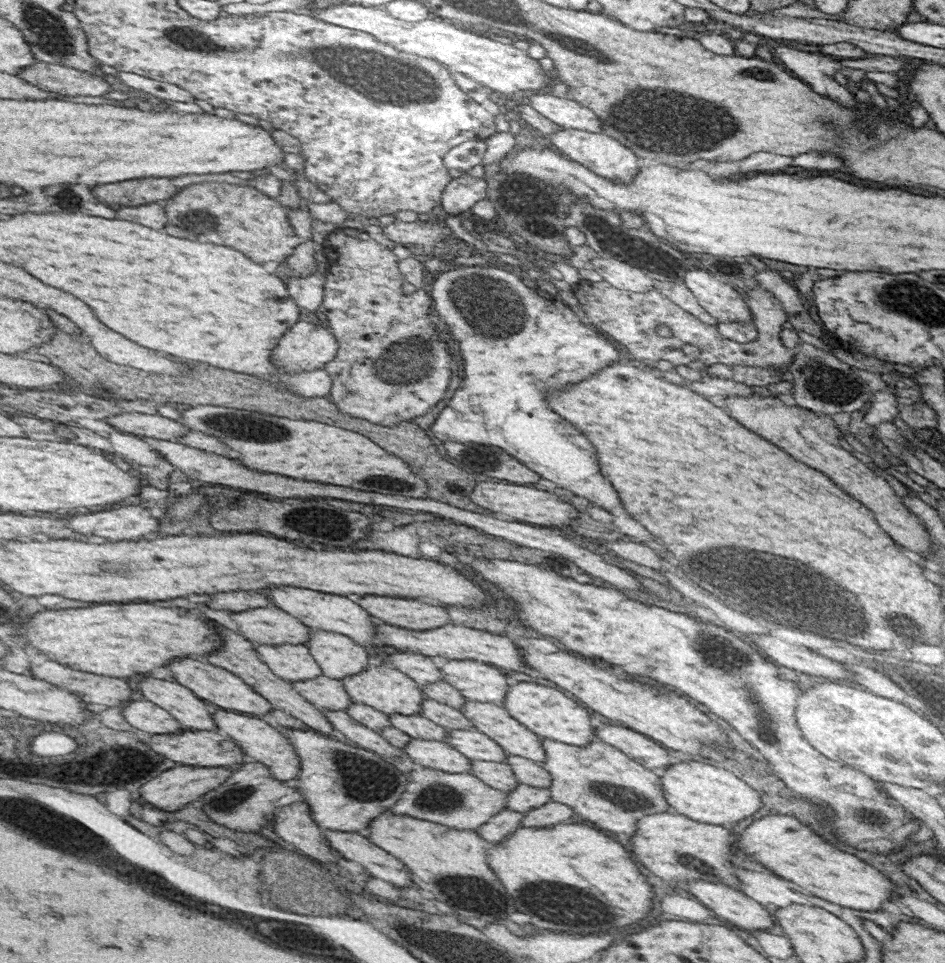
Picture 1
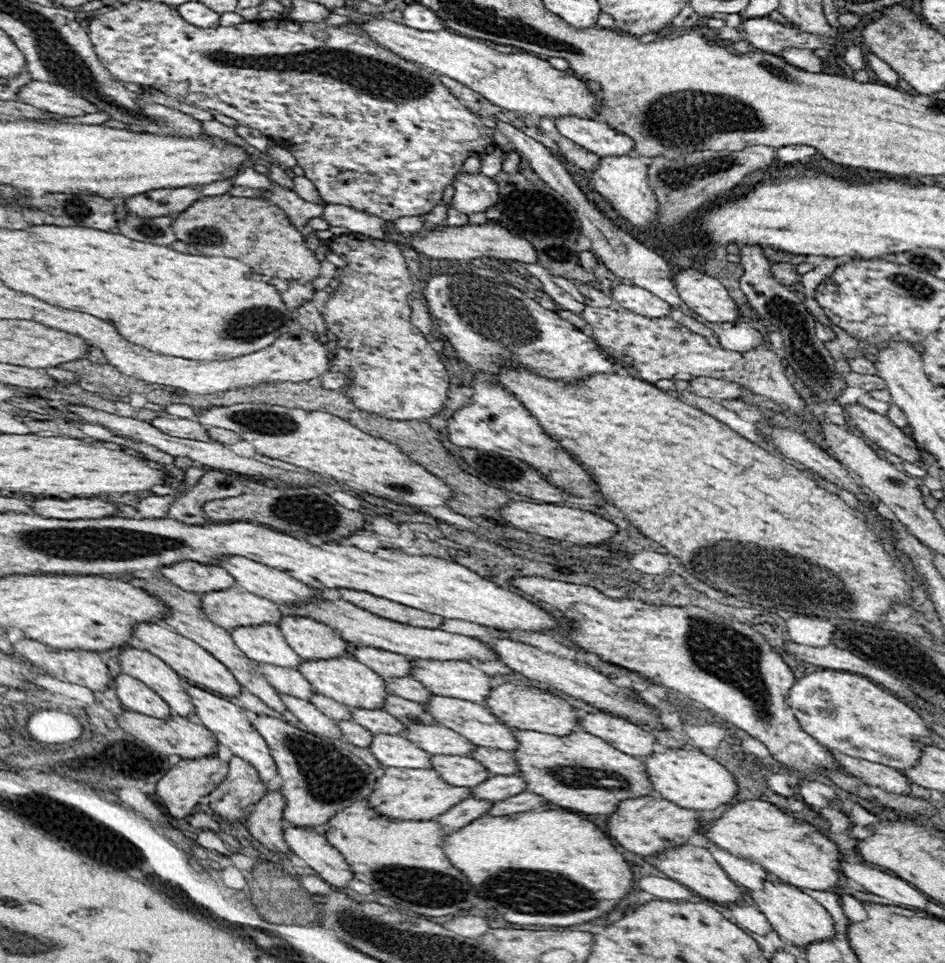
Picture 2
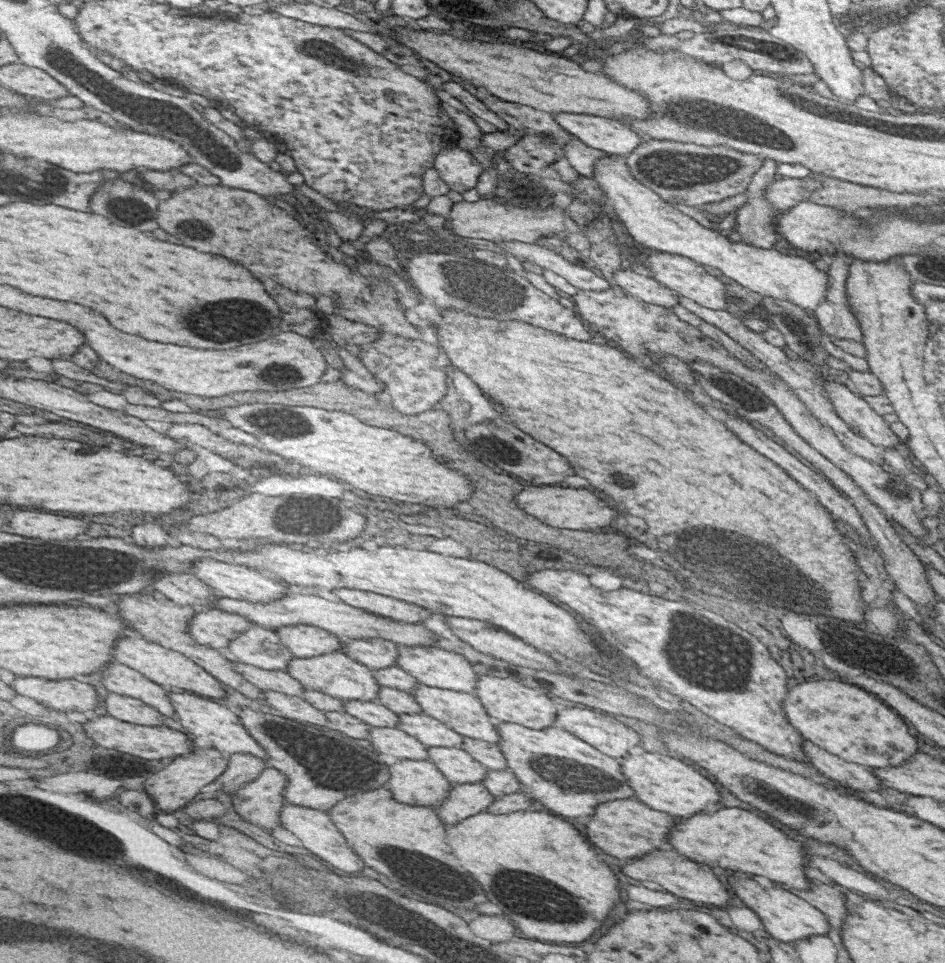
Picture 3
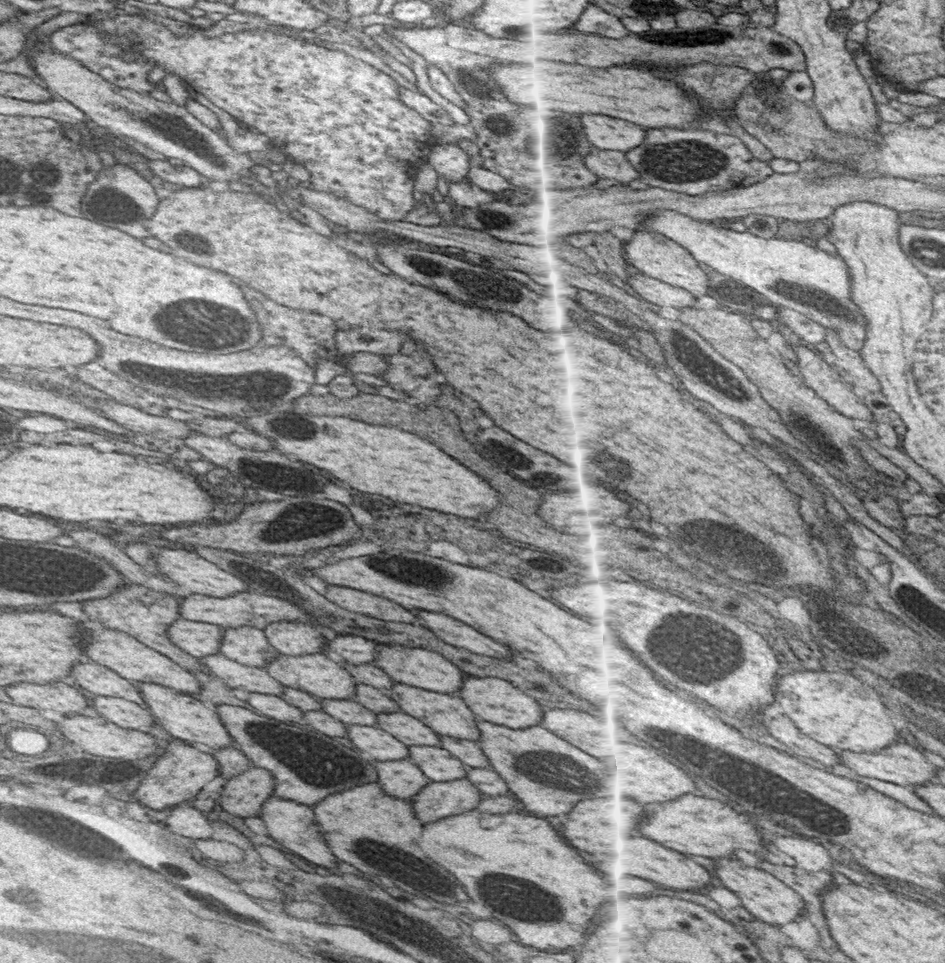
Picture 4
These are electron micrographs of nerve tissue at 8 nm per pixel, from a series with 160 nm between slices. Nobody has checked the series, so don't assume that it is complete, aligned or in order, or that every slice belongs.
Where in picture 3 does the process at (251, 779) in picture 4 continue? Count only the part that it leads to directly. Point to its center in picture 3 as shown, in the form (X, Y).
(262, 803)

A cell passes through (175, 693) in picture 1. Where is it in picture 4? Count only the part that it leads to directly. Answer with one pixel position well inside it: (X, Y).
(99, 681)

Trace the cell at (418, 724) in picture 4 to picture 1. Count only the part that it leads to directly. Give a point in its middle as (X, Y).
(476, 746)

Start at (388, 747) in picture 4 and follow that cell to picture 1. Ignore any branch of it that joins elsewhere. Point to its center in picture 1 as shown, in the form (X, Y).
(436, 755)

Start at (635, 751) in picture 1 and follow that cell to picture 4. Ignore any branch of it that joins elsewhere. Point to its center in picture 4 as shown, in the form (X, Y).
(576, 727)

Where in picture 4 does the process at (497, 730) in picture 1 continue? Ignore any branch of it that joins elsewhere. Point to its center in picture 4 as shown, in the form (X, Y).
(447, 714)

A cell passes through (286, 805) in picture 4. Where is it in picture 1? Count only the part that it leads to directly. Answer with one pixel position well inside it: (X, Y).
(380, 865)

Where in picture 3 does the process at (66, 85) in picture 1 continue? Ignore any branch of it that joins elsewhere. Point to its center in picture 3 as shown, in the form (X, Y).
(33, 82)

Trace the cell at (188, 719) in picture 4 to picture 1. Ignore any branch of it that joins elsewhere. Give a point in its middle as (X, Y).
(268, 745)

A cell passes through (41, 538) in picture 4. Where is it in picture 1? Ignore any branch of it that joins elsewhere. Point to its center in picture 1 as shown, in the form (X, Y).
(124, 523)

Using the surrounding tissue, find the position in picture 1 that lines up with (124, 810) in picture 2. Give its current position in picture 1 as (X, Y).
(101, 806)

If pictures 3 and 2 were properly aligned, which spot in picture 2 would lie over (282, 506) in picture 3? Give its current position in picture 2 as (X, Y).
(277, 497)

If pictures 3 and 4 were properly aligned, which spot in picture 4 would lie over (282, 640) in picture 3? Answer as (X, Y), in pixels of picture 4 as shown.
(282, 646)

